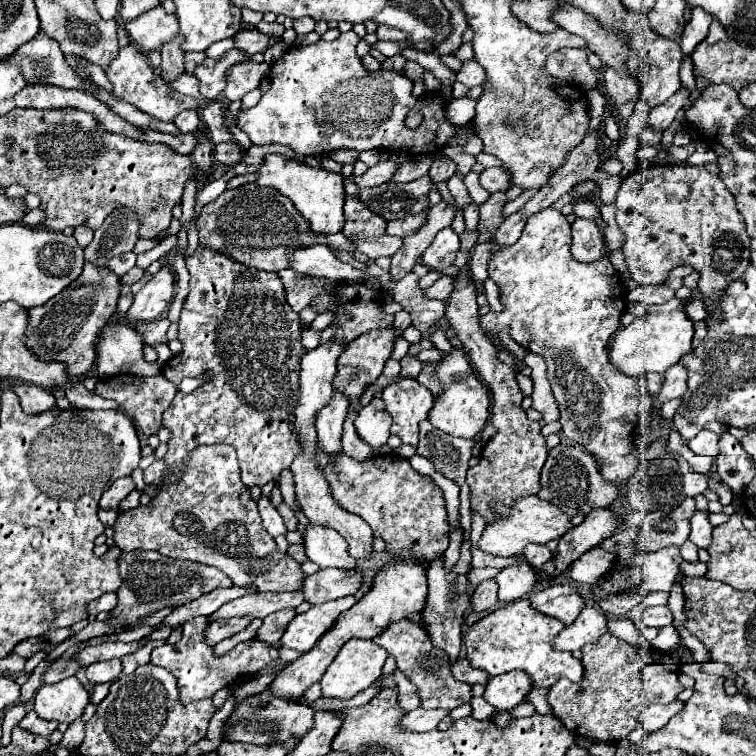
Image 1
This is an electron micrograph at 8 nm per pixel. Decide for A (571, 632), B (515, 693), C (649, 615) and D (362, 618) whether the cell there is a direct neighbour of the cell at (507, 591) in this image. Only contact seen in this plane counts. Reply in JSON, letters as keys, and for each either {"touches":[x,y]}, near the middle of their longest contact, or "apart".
{"A":"apart","B":"apart","C":"apart","D":"apart"}

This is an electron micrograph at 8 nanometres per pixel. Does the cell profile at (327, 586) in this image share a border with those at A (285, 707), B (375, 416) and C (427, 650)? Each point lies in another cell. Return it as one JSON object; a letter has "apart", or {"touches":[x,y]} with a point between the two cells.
{"A":"apart","B":"apart","C":"apart"}

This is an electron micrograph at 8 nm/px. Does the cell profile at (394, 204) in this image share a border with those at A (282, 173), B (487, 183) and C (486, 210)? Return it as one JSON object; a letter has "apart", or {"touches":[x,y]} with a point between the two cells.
{"A":{"touches":[343,186]},"B":"apart","C":"apart"}

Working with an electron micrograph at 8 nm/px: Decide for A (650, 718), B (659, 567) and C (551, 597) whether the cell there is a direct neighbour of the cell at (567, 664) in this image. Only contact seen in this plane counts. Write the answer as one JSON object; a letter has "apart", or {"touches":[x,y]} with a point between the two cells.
{"A":"apart","B":"apart","C":{"touches":[544,613]}}

